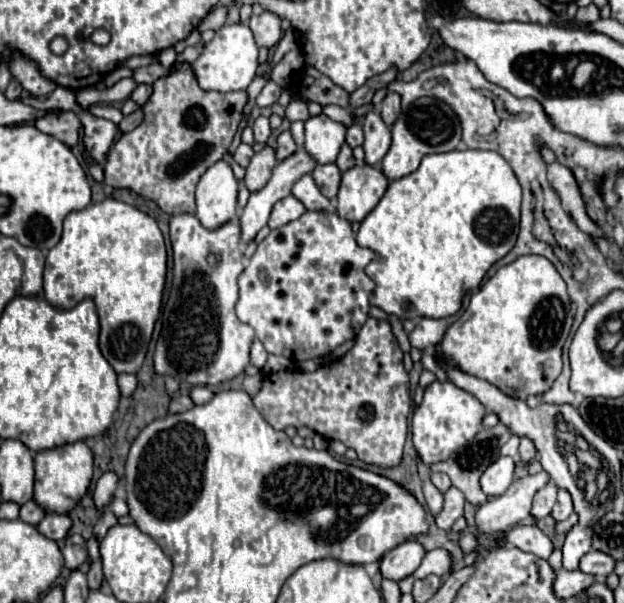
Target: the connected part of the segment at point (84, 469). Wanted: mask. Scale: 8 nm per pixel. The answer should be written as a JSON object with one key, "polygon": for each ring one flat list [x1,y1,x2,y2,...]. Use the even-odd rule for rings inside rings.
{"polygon":[[74,442,62,448,44,450,34,456,34,466,34,502,46,512,68,514,88,492,92,480,92,452,86,446,86,442]]}

